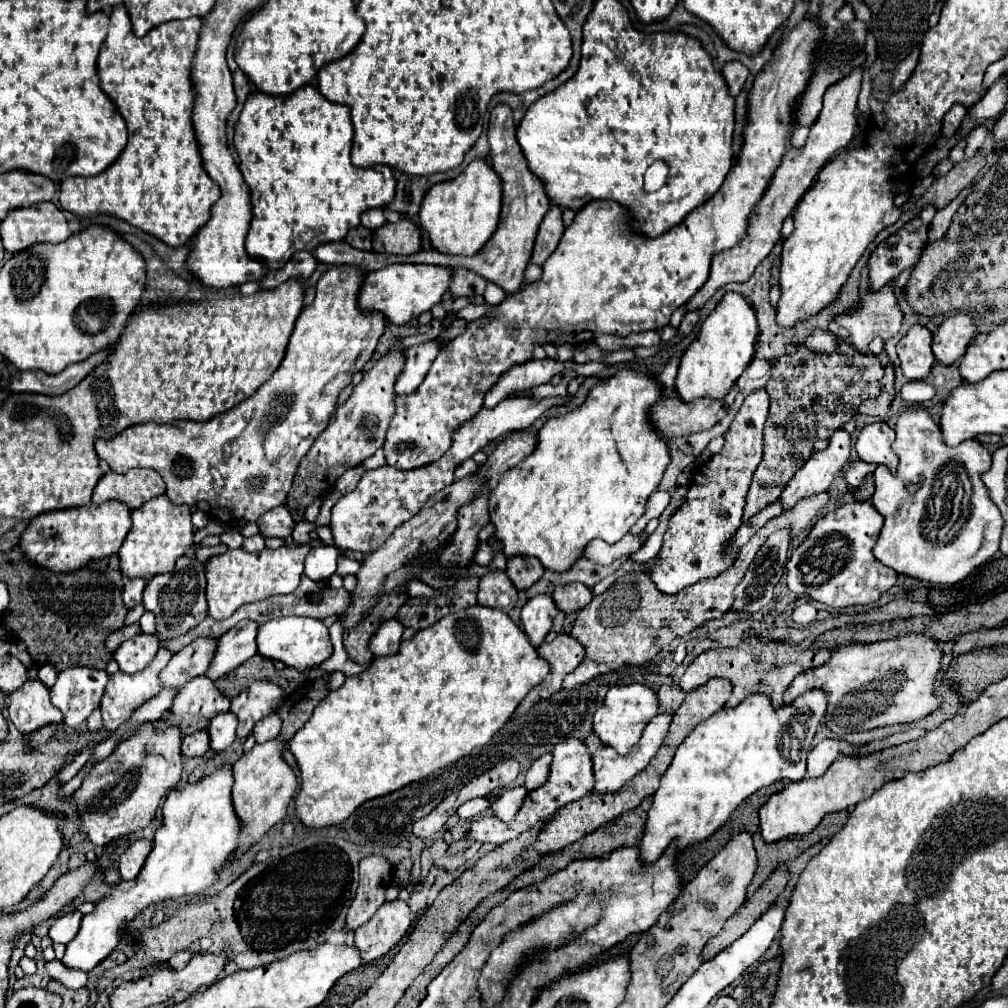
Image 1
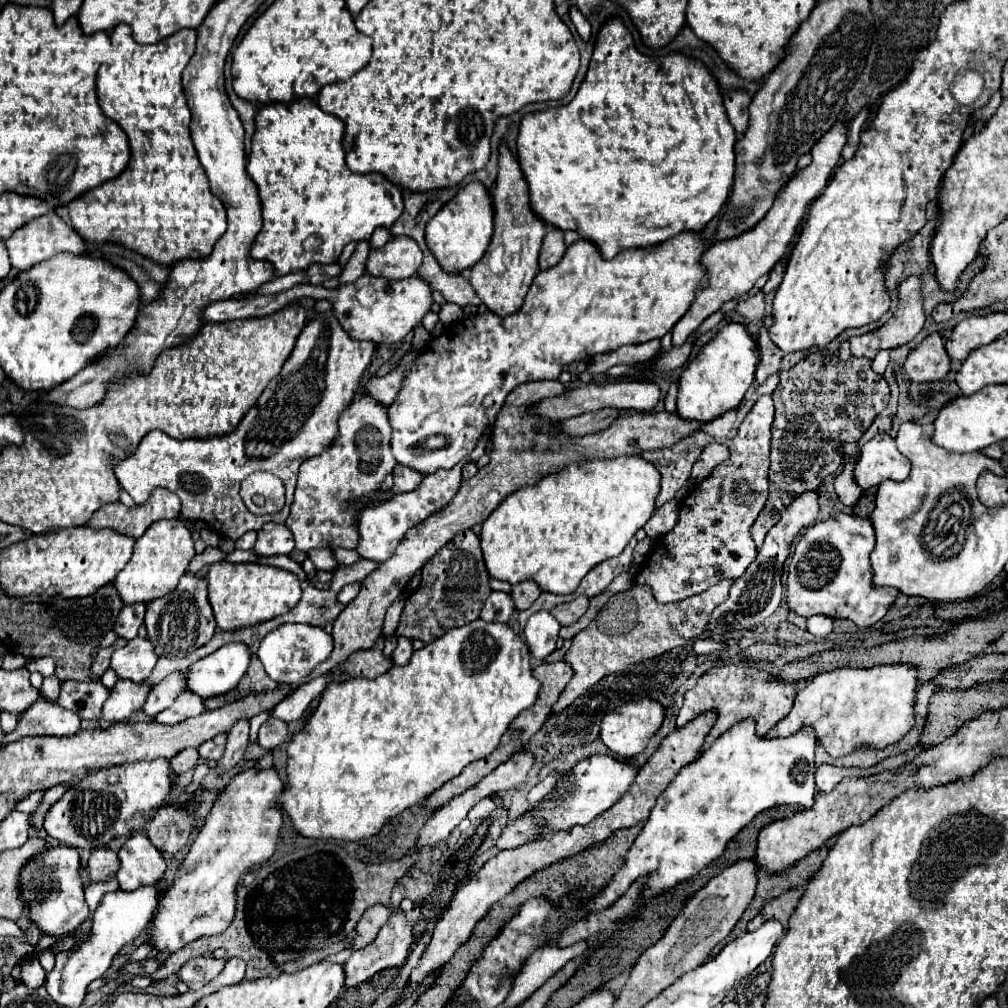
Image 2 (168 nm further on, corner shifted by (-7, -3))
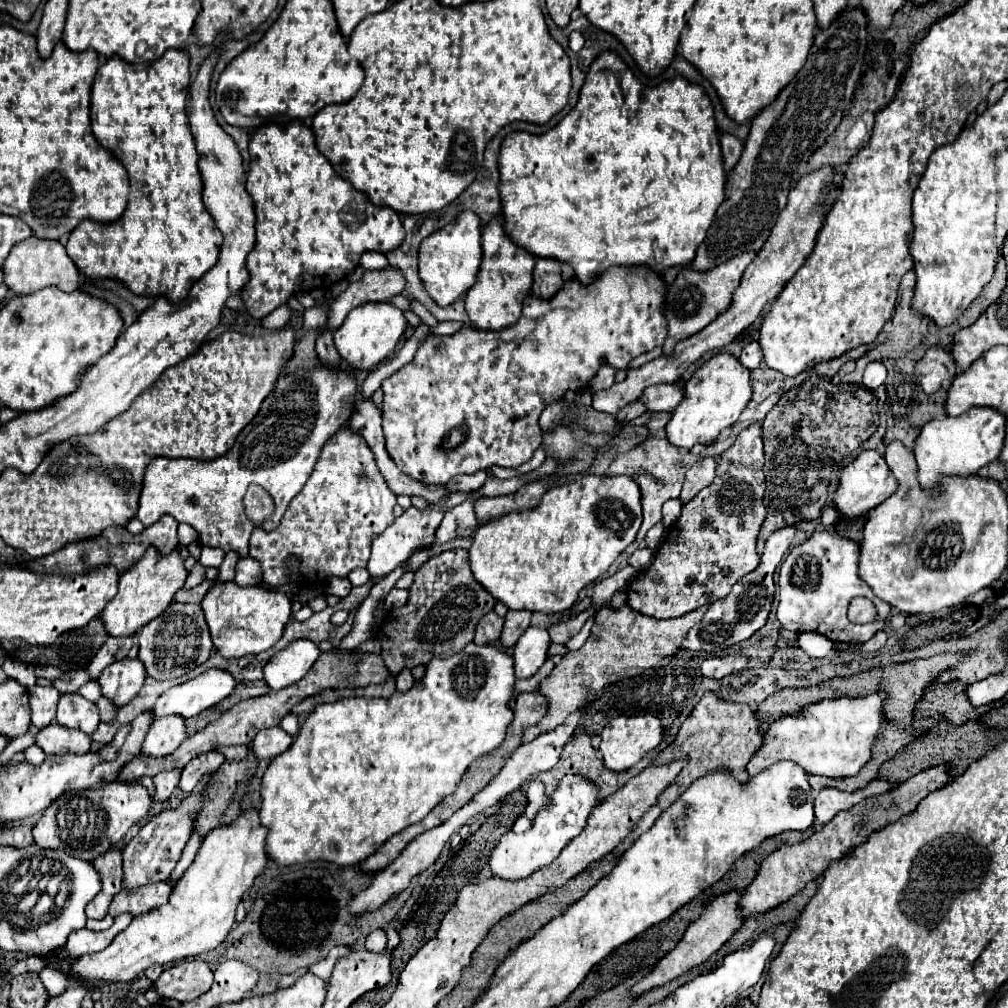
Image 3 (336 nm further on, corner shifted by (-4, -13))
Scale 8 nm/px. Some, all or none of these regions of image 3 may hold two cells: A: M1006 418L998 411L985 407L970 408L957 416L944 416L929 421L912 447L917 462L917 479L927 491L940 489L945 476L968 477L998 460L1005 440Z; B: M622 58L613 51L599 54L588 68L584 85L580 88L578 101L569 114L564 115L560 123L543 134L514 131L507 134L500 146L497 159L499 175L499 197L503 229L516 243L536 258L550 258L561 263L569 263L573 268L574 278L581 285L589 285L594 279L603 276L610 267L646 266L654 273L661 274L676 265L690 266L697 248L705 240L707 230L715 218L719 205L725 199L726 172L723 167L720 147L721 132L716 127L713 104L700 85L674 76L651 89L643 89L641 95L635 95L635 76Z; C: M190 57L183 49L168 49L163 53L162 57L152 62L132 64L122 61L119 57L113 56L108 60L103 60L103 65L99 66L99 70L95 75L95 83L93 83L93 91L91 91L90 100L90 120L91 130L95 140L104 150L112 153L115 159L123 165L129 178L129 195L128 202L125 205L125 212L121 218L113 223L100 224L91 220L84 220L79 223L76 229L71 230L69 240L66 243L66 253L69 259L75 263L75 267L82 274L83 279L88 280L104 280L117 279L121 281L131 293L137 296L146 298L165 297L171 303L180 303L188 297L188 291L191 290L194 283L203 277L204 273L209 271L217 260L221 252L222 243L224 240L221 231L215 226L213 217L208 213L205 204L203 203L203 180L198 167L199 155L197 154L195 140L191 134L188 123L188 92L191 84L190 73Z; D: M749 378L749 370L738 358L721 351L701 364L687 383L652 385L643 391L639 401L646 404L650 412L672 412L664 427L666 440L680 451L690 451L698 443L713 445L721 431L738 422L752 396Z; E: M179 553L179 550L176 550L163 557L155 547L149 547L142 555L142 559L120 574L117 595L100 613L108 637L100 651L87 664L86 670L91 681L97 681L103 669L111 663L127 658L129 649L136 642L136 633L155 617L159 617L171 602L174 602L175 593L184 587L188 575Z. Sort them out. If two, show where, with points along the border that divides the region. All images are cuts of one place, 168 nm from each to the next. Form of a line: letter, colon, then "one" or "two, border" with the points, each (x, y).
A: one
B: one
C: one
D: two, border (683, 384), (684, 395), (672, 412)
E: two, border (108, 636), (122, 636), (135, 636)

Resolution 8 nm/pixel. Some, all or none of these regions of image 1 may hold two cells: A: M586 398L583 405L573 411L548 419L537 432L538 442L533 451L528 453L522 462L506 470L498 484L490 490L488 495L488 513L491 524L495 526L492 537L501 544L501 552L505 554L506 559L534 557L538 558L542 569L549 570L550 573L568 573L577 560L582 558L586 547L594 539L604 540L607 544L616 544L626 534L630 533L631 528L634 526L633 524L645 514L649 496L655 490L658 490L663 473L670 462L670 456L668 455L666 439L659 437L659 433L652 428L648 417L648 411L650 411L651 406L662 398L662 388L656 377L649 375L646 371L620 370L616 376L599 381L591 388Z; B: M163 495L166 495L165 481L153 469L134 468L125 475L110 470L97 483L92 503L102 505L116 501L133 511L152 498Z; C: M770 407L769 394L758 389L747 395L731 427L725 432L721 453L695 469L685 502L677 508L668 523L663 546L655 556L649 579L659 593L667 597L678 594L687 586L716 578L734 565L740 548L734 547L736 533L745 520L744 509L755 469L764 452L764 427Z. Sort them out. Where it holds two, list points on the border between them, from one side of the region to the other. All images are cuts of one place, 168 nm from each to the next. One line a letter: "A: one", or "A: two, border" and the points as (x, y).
A: one
B: one
C: one

